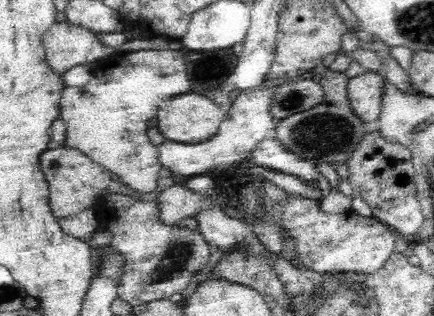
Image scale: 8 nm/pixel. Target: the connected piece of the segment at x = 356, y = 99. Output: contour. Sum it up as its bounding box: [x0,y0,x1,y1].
[346,70,384,124]

